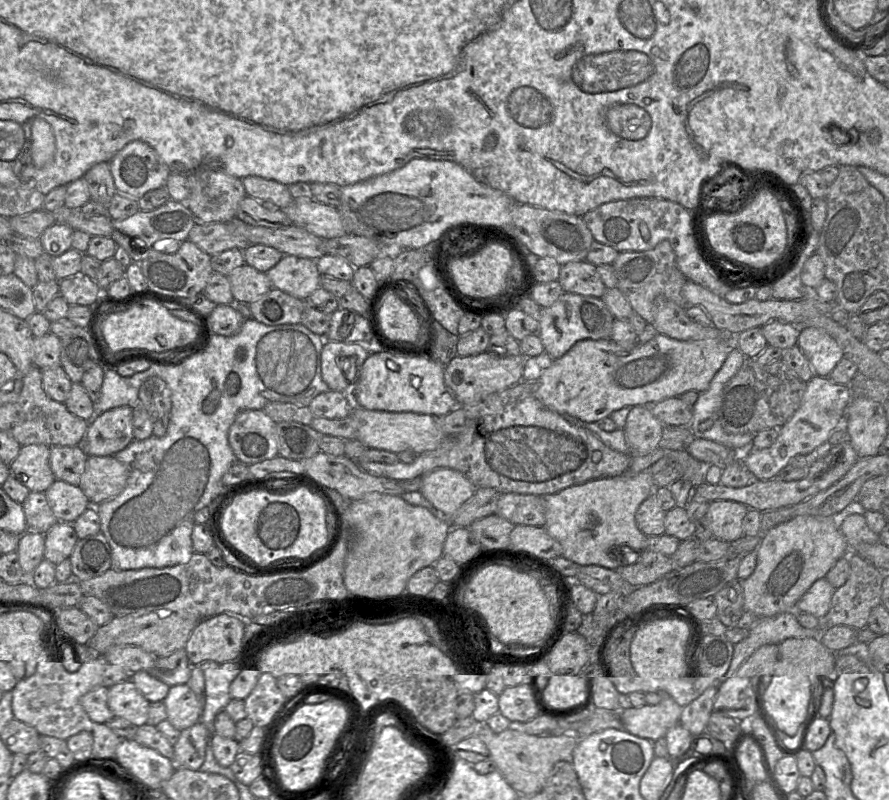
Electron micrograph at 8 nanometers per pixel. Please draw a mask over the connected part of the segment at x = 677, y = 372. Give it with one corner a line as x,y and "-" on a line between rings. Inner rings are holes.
659,333
646,343
637,340
633,347
622,347
612,339
585,339
575,343
563,356
555,359
535,382
530,383
533,383
534,395
548,408
585,422
598,422
625,406
652,404
680,397
690,390
699,393
707,390
734,346
728,339
682,341

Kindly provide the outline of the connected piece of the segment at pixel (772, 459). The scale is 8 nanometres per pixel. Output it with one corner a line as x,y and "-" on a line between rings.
814,375
806,386
800,407
792,417
779,428
779,435
769,448
753,449
745,458
745,466
757,480
771,480
786,467
790,459
798,454
809,455
828,441
831,432
840,427
845,419
845,410
853,396
850,385
838,384

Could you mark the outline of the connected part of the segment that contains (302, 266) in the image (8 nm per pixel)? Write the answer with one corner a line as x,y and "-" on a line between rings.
283,255
281,260
266,272
272,288
278,288
292,296
308,300
320,287
321,274
316,260
293,255

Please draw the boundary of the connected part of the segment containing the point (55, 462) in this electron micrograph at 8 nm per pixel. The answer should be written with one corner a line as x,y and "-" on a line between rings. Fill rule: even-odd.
82,446
50,447
50,467
56,480
79,486
87,459

